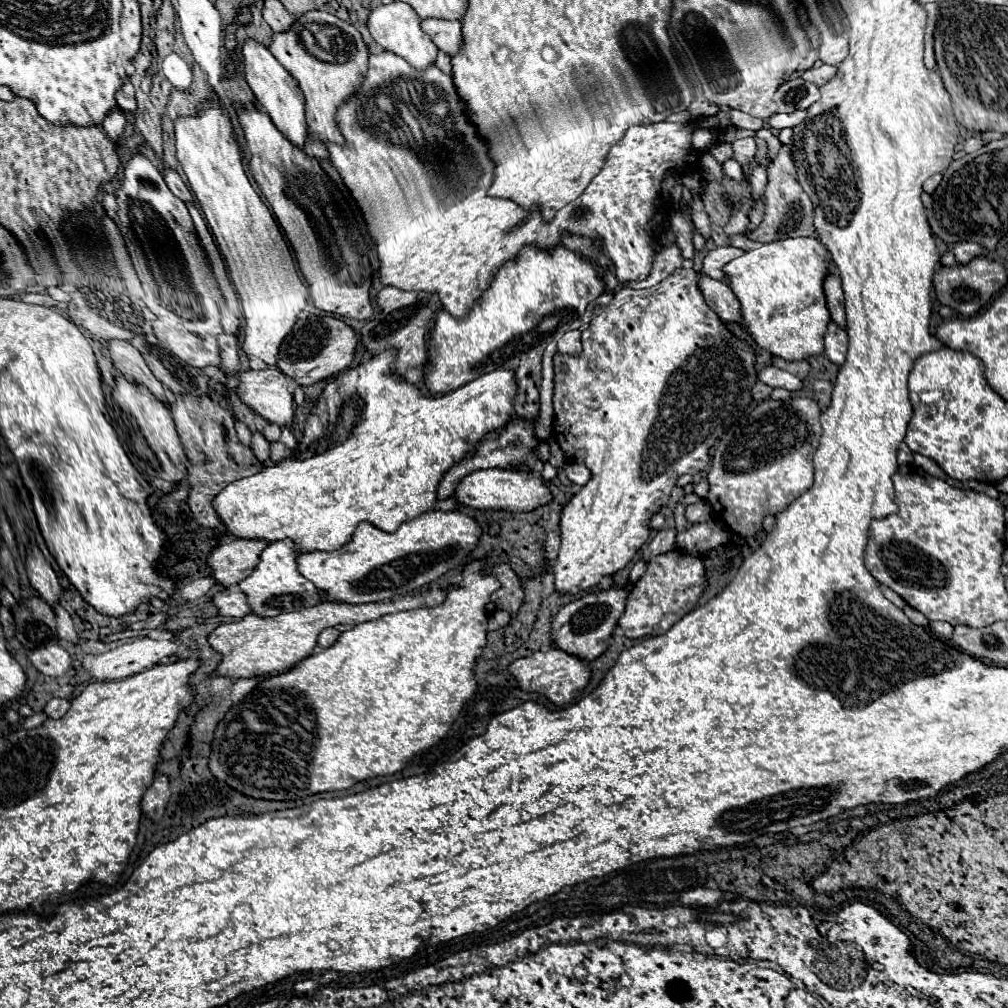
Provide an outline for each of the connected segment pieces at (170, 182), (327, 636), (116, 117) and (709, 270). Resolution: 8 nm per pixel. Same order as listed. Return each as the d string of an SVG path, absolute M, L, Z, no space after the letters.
M164 169L162 175L164 175L164 181L166 181L168 189L170 189L176 197L180 197L184 203L194 201L194 199L192 199L192 191L190 191L188 185L182 181L182 177L178 175L178 171L174 171L174 169Z
M324 629L320 633L320 637L318 637L318 647L330 647L330 645L334 645L338 635L340 635L338 629Z
M114 109L114 113L108 113L106 119L102 121L102 127L112 143L116 143L118 137L124 133L124 125L126 125L126 117L120 109Z
M730 245L728 247L714 247L714 249L710 249L706 253L706 257L702 261L702 273L708 275L708 277L712 277L712 279L726 281L726 275L722 273L722 267L728 261L740 257L742 253L744 253L742 249L736 249L736 247L730 247Z

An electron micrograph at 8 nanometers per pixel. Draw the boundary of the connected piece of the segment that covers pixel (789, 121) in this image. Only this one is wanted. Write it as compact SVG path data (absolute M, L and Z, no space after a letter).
M794 111L790 115L786 113L778 113L778 115L772 115L768 119L768 127L774 129L774 131L780 131L784 127L796 127L798 123L802 123L806 119L806 111Z

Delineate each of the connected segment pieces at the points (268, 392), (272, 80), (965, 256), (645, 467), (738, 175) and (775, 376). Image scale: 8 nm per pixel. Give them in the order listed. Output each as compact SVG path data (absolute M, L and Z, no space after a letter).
M248 369L236 375L238 397L256 415L280 427L292 427L294 403L288 389L288 377L278 369Z
M246 39L242 47L244 59L244 77L248 87L252 89L256 101L270 115L276 129L286 135L296 147L304 147L306 143L306 121L304 121L304 95L296 85L296 79L274 59L274 55L254 39Z
M962 241L962 243L956 243L952 251L954 251L954 255L956 255L956 261L958 261L958 263L968 263L968 261L972 261L974 257L982 255L982 251L984 251L984 249L982 249L978 243Z
M676 269L670 273L664 281L660 281L652 289L622 289L618 291L610 305L596 315L590 321L590 327L582 331L582 347L584 351L576 357L556 353L554 355L554 413L558 415L558 425L556 425L556 415L554 415L554 439L560 445L560 451L566 455L566 459L580 463L590 469L592 479L580 487L578 493L570 497L570 501L564 505L562 515L560 515L560 551L556 561L552 563L552 573L554 573L554 587L560 595L578 595L582 591L588 591L592 587L598 587L598 583L604 577L614 577L618 571L622 571L638 553L640 549L648 543L650 537L650 519L654 513L662 509L662 505L668 501L668 495L672 487L676 485L678 477L684 473L696 475L708 467L710 461L710 447L716 443L716 439L736 421L744 415L744 411L750 407L752 397L750 389L756 383L756 369L754 369L754 349L742 341L736 339L726 325L718 319L718 315L706 305L702 291L698 289L698 279L702 273L696 273L694 269Z
M734 159L724 161L724 163L722 163L722 169L724 169L724 173L726 173L728 177L732 177L732 179L736 179L736 181L742 181L742 179L744 179L742 167L740 167L738 161L734 161Z
M772 365L764 367L758 371L758 381L770 385L770 387L782 387L782 389L788 389L788 391L796 391L802 387L802 381L786 371L780 371Z

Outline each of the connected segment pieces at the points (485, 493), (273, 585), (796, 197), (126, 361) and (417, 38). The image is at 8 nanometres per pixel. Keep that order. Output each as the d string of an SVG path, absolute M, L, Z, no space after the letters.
M534 459L530 473L512 471L512 469L480 469L468 473L456 487L456 501L472 509L506 509L506 511L530 511L550 501L550 491L542 483L543 462Z
M290 539L270 543L262 551L260 563L254 567L254 571L238 583L238 589L242 593L246 593L250 611L254 615L258 615L258 617L276 617L276 615L282 615L282 613L312 607L312 605L322 601L322 593L308 579L304 579L298 573L296 557L298 557L298 553L294 551L294 543Z
M782 145L778 157L768 167L764 219L754 231L748 233L748 239L758 241L758 243L772 243L772 241L786 239L786 237L816 237L812 219L814 219L814 207L796 179L796 169L790 157L790 147Z
M120 339L106 341L106 347L110 351L110 357L112 357L114 367L122 375L126 375L128 379L136 379L136 381L144 383L158 399L162 399L166 403L162 383L152 375L152 371L148 369L142 353L138 353L138 349L134 349L128 341L120 341Z
M392 1L388 5L380 5L370 11L368 17L368 29L372 39L382 45L386 51L396 53L404 61L408 61L414 69L426 69L436 59L436 45L430 41L430 37L420 29L420 17L414 13L414 9L402 1Z

